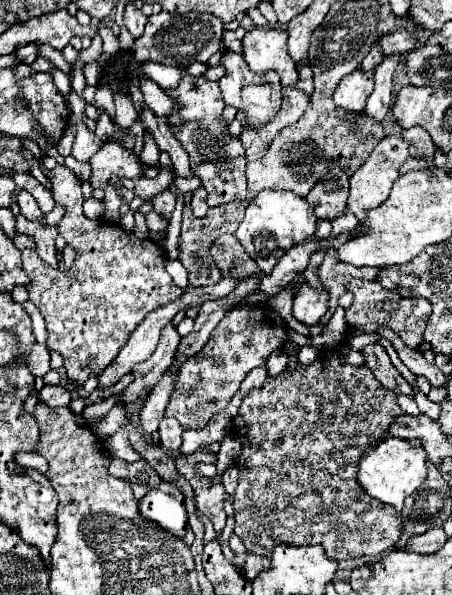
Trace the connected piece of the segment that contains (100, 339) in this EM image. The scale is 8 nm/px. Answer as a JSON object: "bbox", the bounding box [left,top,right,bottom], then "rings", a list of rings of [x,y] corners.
{"bbox":[22,167,182,385],"rings":[[[56,167],[50,173],[54,183],[52,195],[56,203],[66,207],[60,221],[60,235],[68,245],[76,249],[76,261],[68,271],[52,269],[36,251],[22,251],[22,265],[30,283],[26,285],[30,301],[42,309],[48,331],[56,333],[56,351],[62,355],[68,377],[82,385],[92,373],[102,373],[118,351],[126,345],[130,331],[142,323],[142,319],[182,295],[182,289],[174,285],[164,263],[164,249],[152,239],[138,239],[128,235],[120,225],[104,219],[88,219],[82,213],[82,189],[80,179],[68,167]]]}

